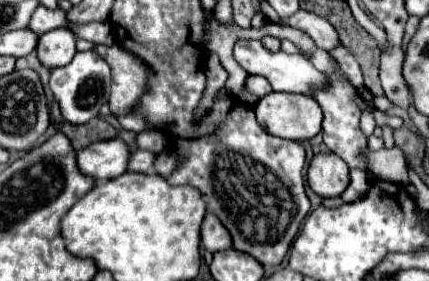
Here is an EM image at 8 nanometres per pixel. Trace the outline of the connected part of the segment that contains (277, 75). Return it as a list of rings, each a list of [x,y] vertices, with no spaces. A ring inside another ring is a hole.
[[[238,40],[234,44],[234,58],[236,62],[248,72],[248,74],[260,74],[264,76],[272,88],[276,92],[298,92],[298,94],[306,94],[306,96],[314,96],[316,90],[326,90],[328,82],[322,76],[322,72],[318,72],[310,60],[306,60],[304,56],[296,56],[296,54],[284,54],[284,52],[270,52],[262,46],[260,40]]]

